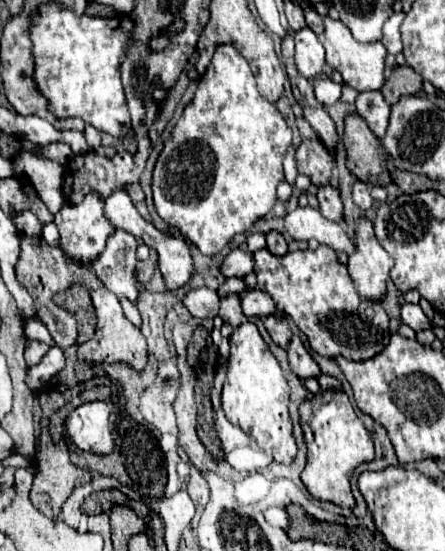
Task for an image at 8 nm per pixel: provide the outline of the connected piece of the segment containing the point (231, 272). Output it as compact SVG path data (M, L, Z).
M233 249L223 265L221 265L221 271L225 277L247 277L249 273L253 273L253 255L249 251L241 251L241 249Z

